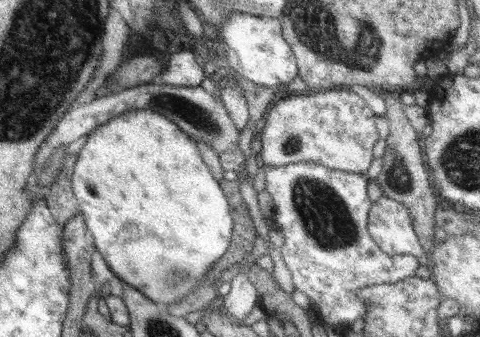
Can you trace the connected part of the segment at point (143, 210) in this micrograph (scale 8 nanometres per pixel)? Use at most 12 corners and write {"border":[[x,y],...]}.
{"border":[[150,109],[96,127],[71,186],[111,272],[161,306],[233,217]]}

